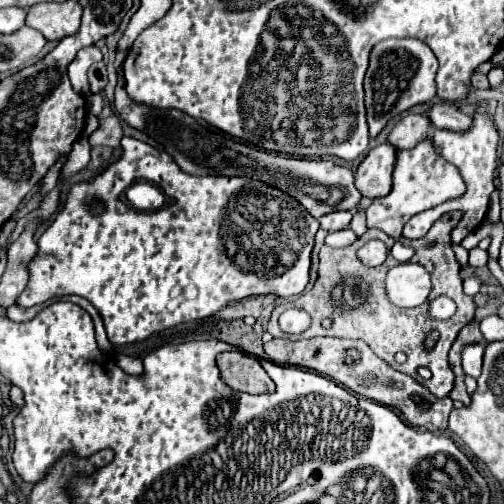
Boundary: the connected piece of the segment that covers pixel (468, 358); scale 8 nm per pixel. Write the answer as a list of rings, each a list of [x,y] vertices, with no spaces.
[[[475,343],[475,345],[467,345],[463,349],[463,371],[477,379],[481,375],[481,359],[483,359],[483,343]]]

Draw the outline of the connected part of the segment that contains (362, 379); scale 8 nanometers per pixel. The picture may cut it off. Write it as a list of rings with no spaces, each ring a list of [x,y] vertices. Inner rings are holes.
[[[313,337],[301,341],[271,339],[263,345],[267,359],[281,365],[297,365],[313,369],[325,377],[331,377],[337,383],[343,383],[357,395],[369,397],[381,405],[395,407],[413,427],[425,427],[427,431],[445,431],[447,417],[451,413],[451,399],[437,399],[429,393],[427,387],[417,383],[413,377],[395,371],[383,359],[379,359],[371,347],[355,339],[331,339],[331,337]]]

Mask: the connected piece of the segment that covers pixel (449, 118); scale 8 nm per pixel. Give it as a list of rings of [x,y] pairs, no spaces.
[[[437,103],[429,109],[427,117],[435,129],[449,129],[449,131],[467,131],[471,127],[471,117],[459,111],[459,107],[451,103]]]

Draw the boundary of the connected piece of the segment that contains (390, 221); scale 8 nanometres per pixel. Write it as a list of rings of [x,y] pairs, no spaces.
[[[425,139],[413,149],[397,151],[397,163],[393,169],[393,189],[389,195],[381,199],[373,199],[367,209],[367,227],[375,227],[391,235],[393,239],[401,237],[403,225],[417,213],[427,211],[435,205],[441,205],[449,199],[461,197],[465,193],[465,181],[459,169],[447,163],[441,155],[437,155],[433,141]]]

